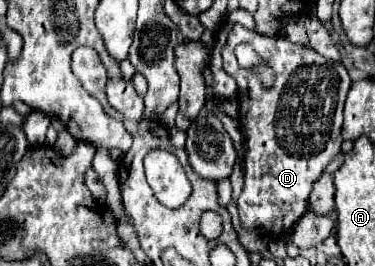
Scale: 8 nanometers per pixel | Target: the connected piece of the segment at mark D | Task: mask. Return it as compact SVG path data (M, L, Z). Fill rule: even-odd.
M241 24L233 26L227 44L223 46L223 70L229 72L229 76L233 76L239 86L239 122L245 134L245 186L237 200L241 222L249 230L263 230L265 234L272 234L273 238L283 237L307 212L307 198L311 194L315 180L323 174L329 160L341 150L343 104L351 86L351 78L341 62L327 60L311 48L287 42L287 38L283 36L279 36L277 40L259 36L243 28ZM241 42L249 42L259 52L259 56L263 56L275 70L275 84L271 90L261 88L261 82L253 70L239 68L233 50Z

